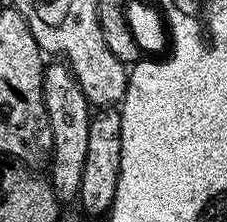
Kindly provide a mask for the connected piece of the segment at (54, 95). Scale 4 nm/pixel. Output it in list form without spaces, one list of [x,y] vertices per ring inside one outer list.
[[[51,62],[43,69],[43,105],[47,111],[46,127],[51,128],[49,136],[49,156],[51,152],[51,176],[49,183],[56,196],[64,202],[74,201],[81,190],[81,180],[85,169],[85,158],[88,153],[88,141],[91,119],[93,117],[92,105],[88,104],[77,78],[71,69],[63,62]]]

